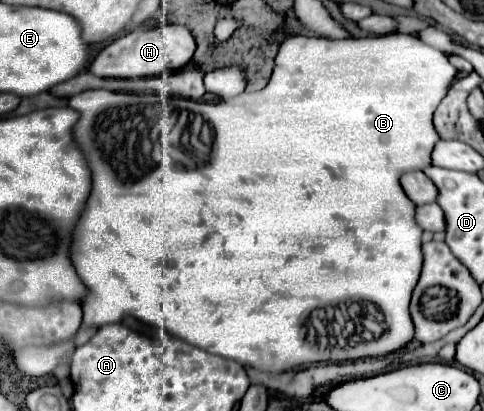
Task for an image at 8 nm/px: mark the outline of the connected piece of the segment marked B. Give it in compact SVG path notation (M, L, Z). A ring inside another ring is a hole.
M385 34L345 40L289 36L279 46L275 70L271 74L269 84L263 90L243 92L231 100L223 100L217 104L195 102L185 98L181 100L179 96L163 100L155 94L131 94L109 90L87 90L69 98L69 106L81 114L77 124L73 126L73 138L81 146L83 154L87 154L93 180L91 194L73 228L69 256L77 276L87 288L87 298L83 302L83 324L99 328L111 322L121 322L125 316L133 316L145 324L161 326L169 334L193 346L201 346L211 354L221 354L225 358L241 362L243 366L249 364L259 370L293 370L297 366L307 366L309 362L345 362L349 358L389 354L405 346L413 338L409 300L421 272L423 256L421 228L413 224L415 204L409 202L409 198L405 198L405 192L401 190L397 178L403 172L423 170L431 164L431 152L435 142L439 140L439 134L435 132L435 126L431 122L433 112L439 106L441 98L445 98L445 94L449 92L455 74L455 66L447 60L443 52L423 44L417 36L411 34ZM173 128L181 128L177 130L177 142L171 140L171 136L175 136ZM379 314L383 316L383 330L373 330L373 334L367 334L367 320L361 320L361 316L371 318L369 322L377 322ZM343 320L345 326L341 324L341 328L335 330L335 322Z

